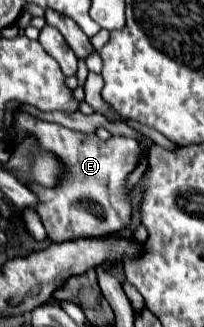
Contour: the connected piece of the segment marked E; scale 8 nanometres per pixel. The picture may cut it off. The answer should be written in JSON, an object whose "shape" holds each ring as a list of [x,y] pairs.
{"shape":[[[17,114],[19,140],[27,132],[33,132],[41,146],[55,152],[65,164],[65,178],[57,188],[45,188],[39,184],[29,186],[39,194],[39,208],[35,208],[45,224],[47,236],[53,242],[65,242],[75,238],[97,238],[109,232],[117,232],[129,222],[131,206],[125,192],[125,176],[135,168],[141,148],[137,140],[111,136],[109,140],[99,140],[95,134],[81,134],[59,124],[35,120],[27,114]]]}

